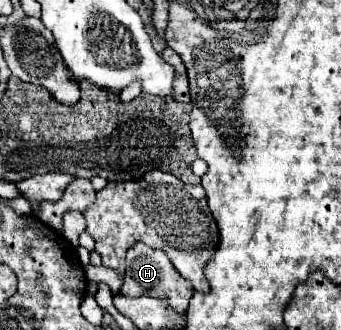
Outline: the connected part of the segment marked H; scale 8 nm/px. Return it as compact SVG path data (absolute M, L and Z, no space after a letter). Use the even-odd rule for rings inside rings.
M139 242L127 252L127 270L125 270L125 284L121 288L121 294L125 294L125 296L153 294L157 298L169 300L169 306L173 306L173 310L177 310L177 314L185 314L187 306L189 306L189 298L193 296L193 286L189 280L185 280L175 270L171 260L161 250L149 248Z

